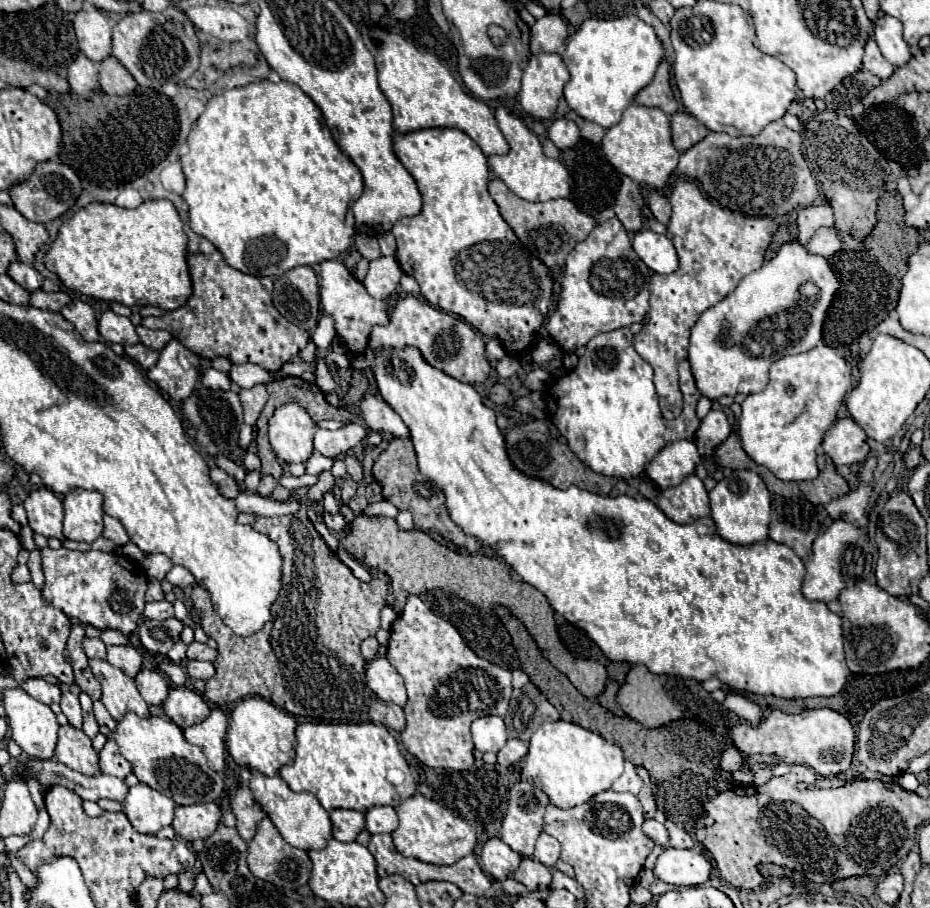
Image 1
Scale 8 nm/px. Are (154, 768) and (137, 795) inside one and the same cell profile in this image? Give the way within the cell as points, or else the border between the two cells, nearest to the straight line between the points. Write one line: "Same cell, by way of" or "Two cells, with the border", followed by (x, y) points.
Two cells, with the border (139, 783), (147, 784), (150, 788), (165, 794), (177, 806)

